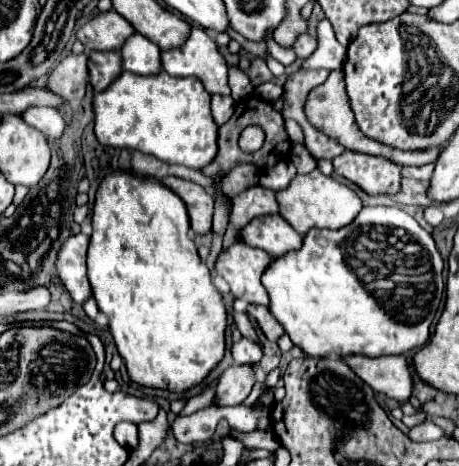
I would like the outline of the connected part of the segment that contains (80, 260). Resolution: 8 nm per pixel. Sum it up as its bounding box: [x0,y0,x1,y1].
[55,232,91,304]

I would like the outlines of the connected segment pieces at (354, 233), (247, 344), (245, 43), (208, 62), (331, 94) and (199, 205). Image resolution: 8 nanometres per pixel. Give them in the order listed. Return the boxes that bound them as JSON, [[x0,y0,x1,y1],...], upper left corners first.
[[261,206,443,358],[231,336,261,364],[227,26,268,61],[161,28,231,94],[305,70,441,166],[161,176,213,234]]

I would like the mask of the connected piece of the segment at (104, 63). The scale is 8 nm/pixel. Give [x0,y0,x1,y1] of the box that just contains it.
[89,52,123,92]

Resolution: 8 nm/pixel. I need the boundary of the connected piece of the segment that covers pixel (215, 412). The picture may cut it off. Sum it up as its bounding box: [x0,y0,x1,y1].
[171,406,225,444]

